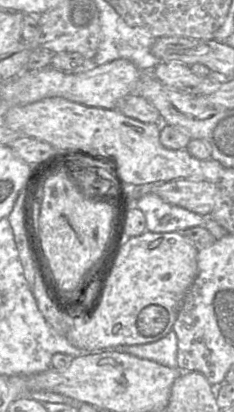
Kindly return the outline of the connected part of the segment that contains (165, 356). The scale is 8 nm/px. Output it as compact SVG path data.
M171 330L166 336L152 343L123 345L110 350L125 352L142 359L152 360L169 368L178 367L178 337L174 330Z

